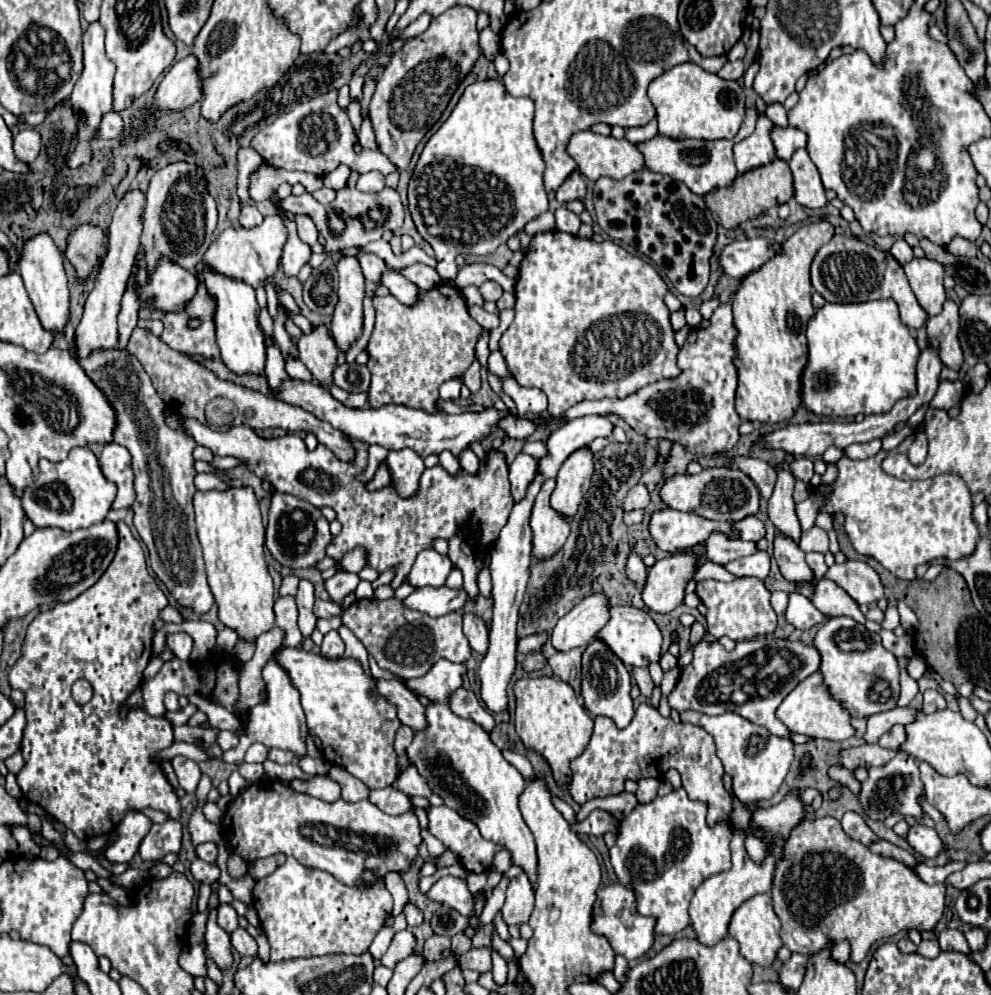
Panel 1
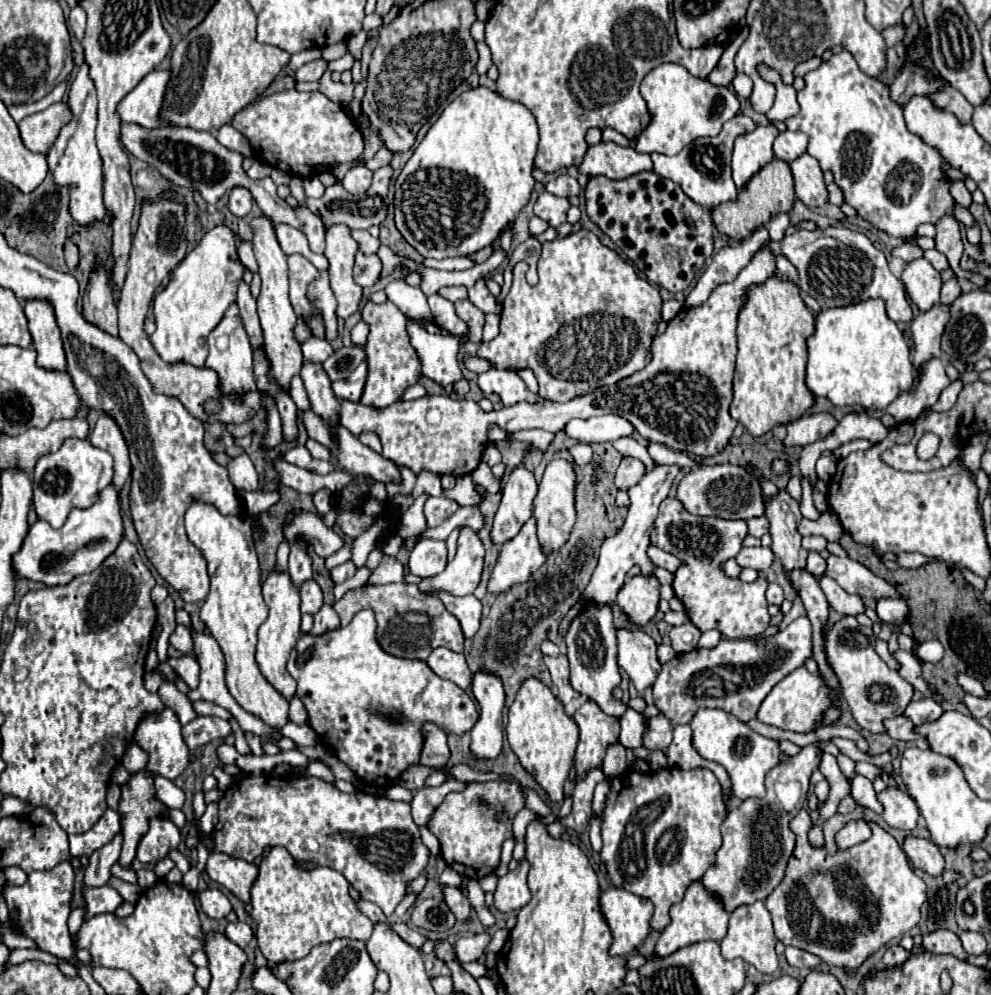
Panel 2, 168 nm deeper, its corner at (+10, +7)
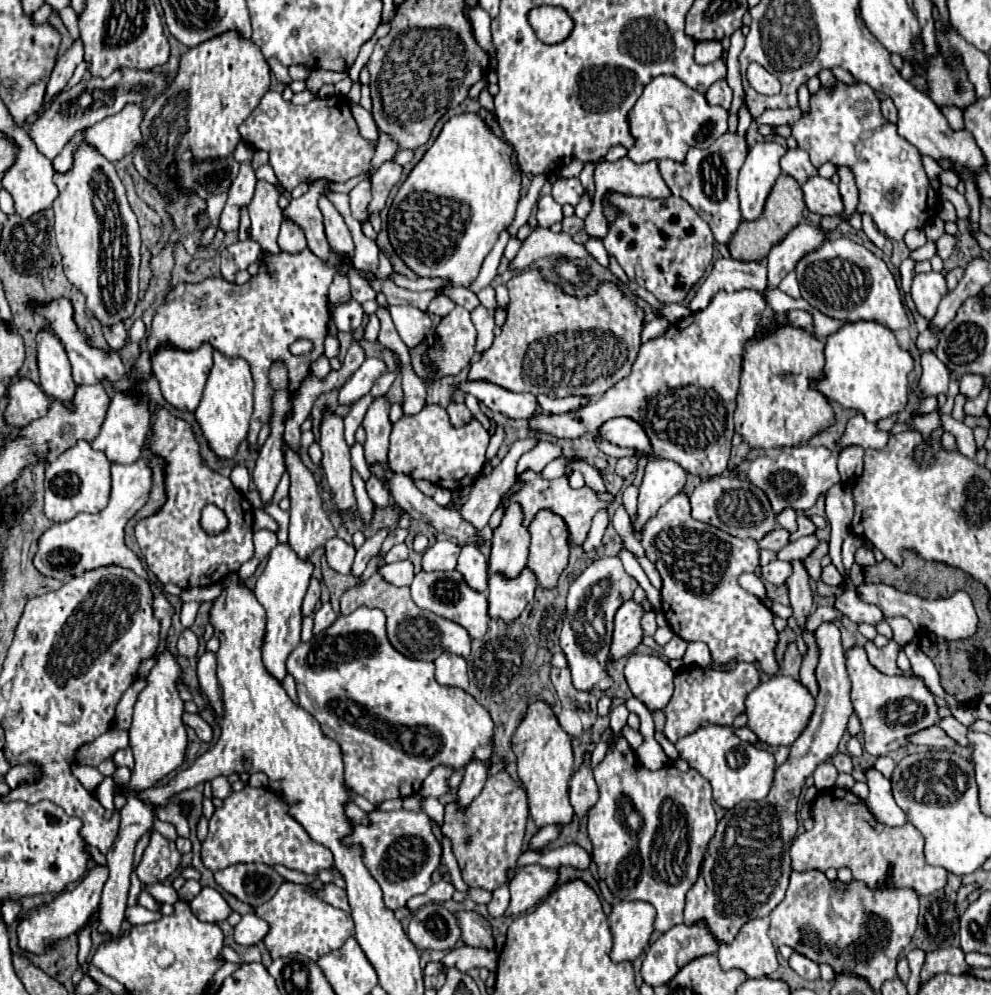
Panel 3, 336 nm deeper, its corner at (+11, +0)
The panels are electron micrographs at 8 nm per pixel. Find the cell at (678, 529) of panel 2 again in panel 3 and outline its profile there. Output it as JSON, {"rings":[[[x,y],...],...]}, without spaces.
{"rings":[[[684,491],[674,495],[666,505],[662,505],[658,513],[646,521],[640,535],[642,535],[640,543],[644,547],[646,557],[656,565],[662,577],[662,611],[670,629],[684,641],[706,643],[712,653],[714,665],[748,661],[748,663],[758,663],[760,671],[764,671],[766,675],[776,675],[778,673],[778,661],[776,661],[778,631],[774,629],[774,615],[758,597],[750,595],[738,585],[738,577],[742,573],[756,571],[756,567],[760,565],[758,543],[752,543],[752,539],[736,539],[712,525],[692,519],[690,499]]]}

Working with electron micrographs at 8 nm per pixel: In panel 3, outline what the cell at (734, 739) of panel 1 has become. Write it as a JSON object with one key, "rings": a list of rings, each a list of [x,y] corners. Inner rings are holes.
{"rings":[[[720,725],[702,727],[696,733],[682,737],[676,743],[676,749],[680,757],[710,783],[712,799],[724,809],[732,809],[744,799],[760,801],[768,795],[772,787],[774,769],[776,769],[774,755],[770,751],[754,747],[748,741],[738,739],[732,727],[720,727]],[[728,753],[732,753],[732,765],[728,765]]]}

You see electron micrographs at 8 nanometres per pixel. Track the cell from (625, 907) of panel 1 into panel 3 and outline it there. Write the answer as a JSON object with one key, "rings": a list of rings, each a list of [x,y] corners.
{"rings":[[[616,901],[612,905],[612,913],[608,917],[614,947],[612,961],[634,961],[644,953],[644,947],[650,941],[654,931],[656,911],[646,901]]]}

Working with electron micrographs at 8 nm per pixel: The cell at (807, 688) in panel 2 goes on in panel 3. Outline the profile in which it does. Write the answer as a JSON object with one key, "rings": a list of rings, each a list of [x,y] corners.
{"rings":[[[776,675],[748,693],[744,713],[748,717],[748,729],[756,733],[758,741],[770,747],[778,747],[778,745],[792,745],[800,737],[800,733],[806,729],[812,717],[812,711],[814,711],[814,699],[812,695],[808,695],[808,689],[792,677]]]}

